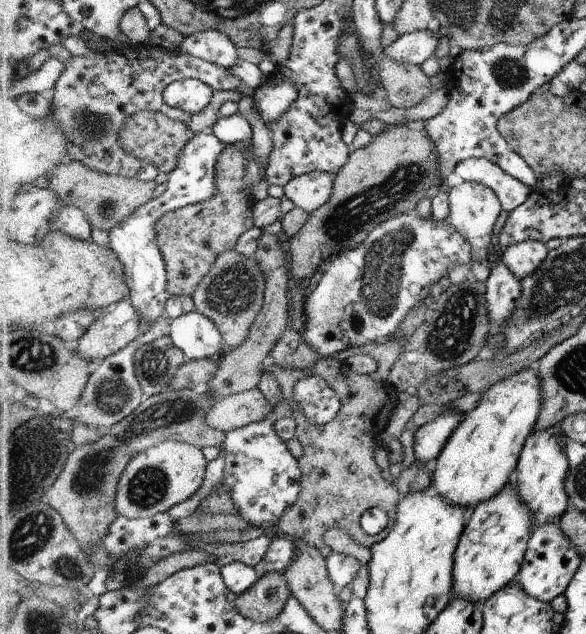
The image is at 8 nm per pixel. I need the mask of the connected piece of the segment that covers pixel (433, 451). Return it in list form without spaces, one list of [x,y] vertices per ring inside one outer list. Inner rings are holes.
[[[445,410],[429,424],[418,427],[413,438],[416,461],[432,465],[454,435],[454,431],[462,425],[462,416],[458,410]]]

